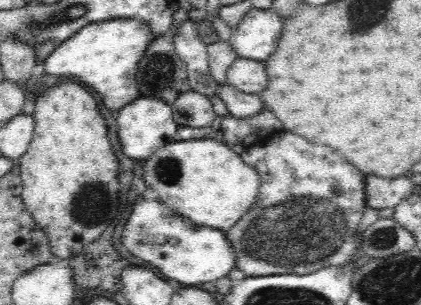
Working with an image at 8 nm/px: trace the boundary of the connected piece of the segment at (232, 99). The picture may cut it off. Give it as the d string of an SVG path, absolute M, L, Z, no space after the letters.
M226 82L217 84L214 94L223 101L228 114L238 119L255 116L264 108L260 95L245 94Z

